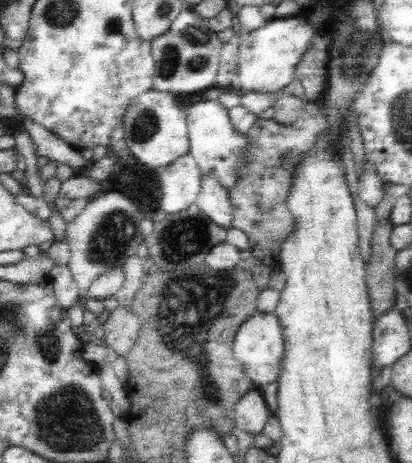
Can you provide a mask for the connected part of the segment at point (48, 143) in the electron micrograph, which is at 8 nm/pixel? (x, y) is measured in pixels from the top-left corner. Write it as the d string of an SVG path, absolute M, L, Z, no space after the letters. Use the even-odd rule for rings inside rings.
M32 119L21 120L21 127L28 134L35 146L35 155L44 156L49 161L56 161L58 164L66 164L72 168L74 174L82 174L86 169L87 161L84 160L80 150L65 142L56 134L44 129L44 127L34 123Z

